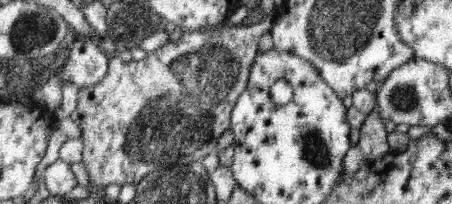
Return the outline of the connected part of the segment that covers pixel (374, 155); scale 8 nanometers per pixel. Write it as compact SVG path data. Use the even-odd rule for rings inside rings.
M379 107L373 108L360 130L358 146L365 155L367 162L377 162L389 154L390 147L387 142L387 131L381 123Z

